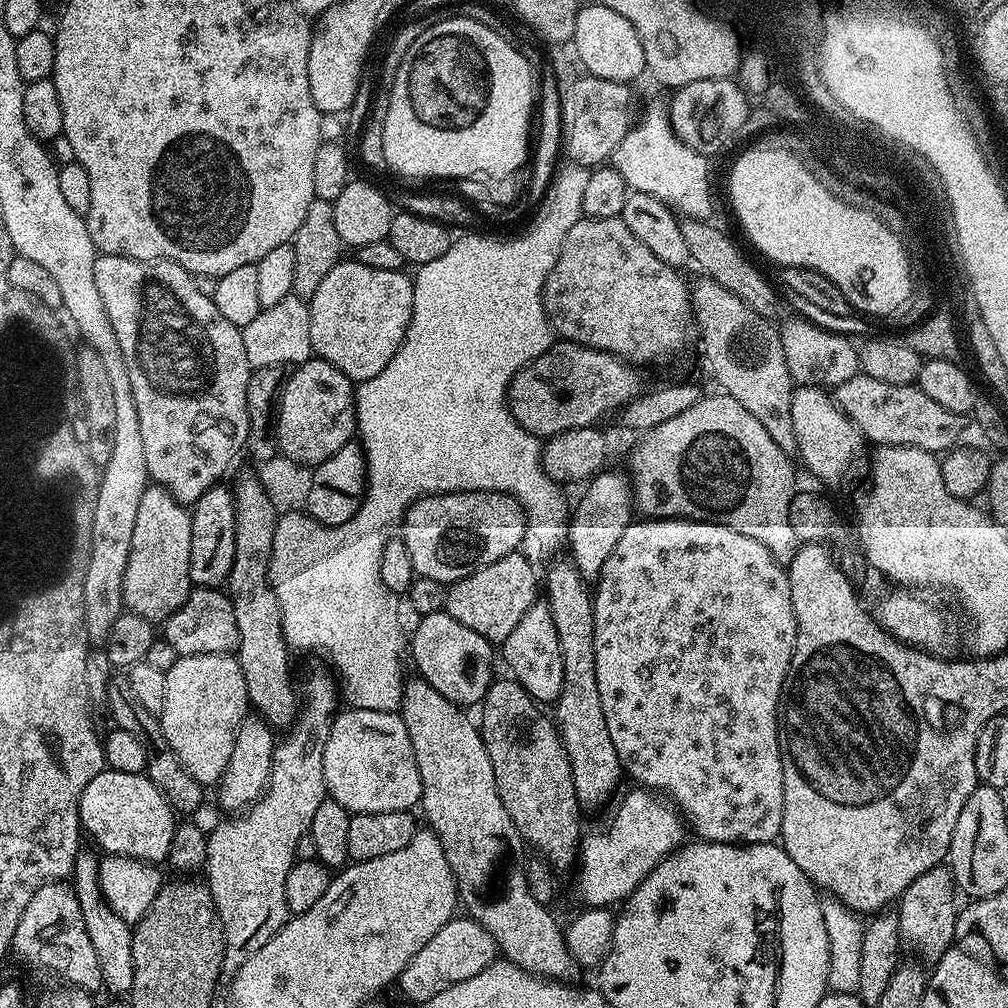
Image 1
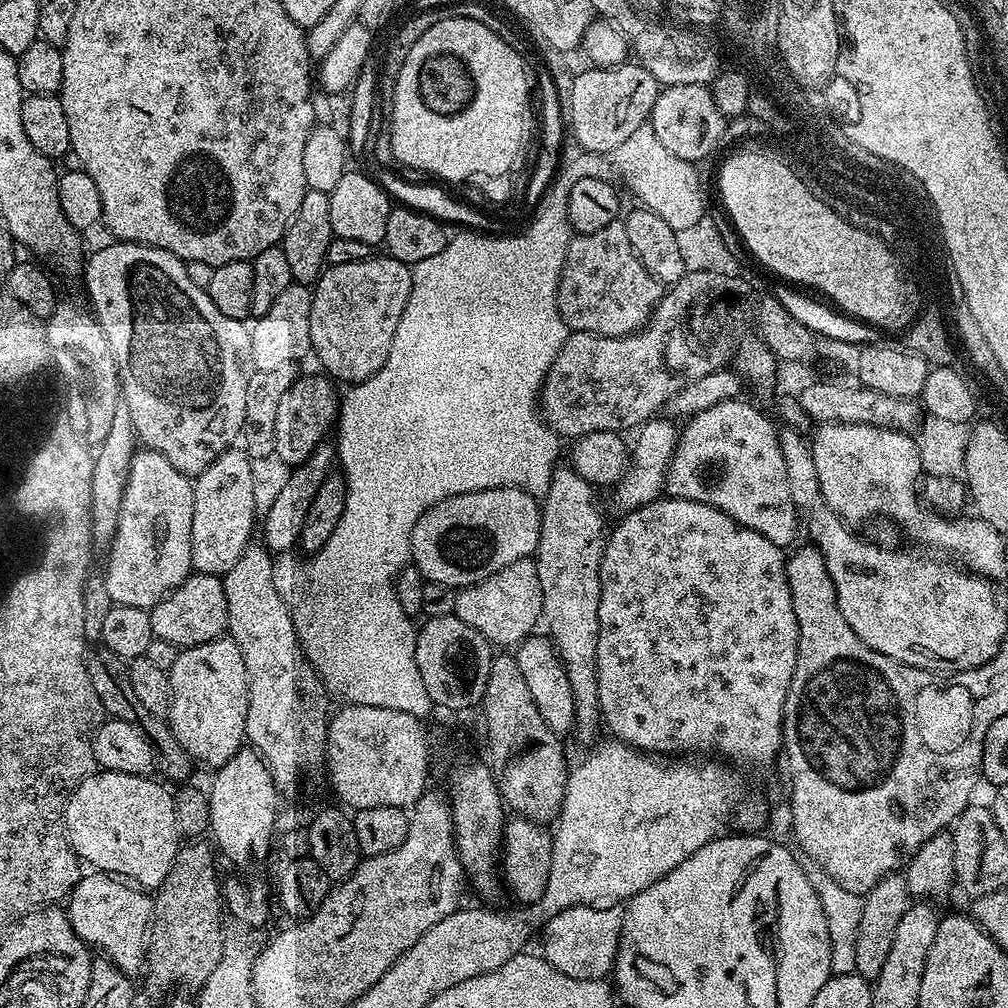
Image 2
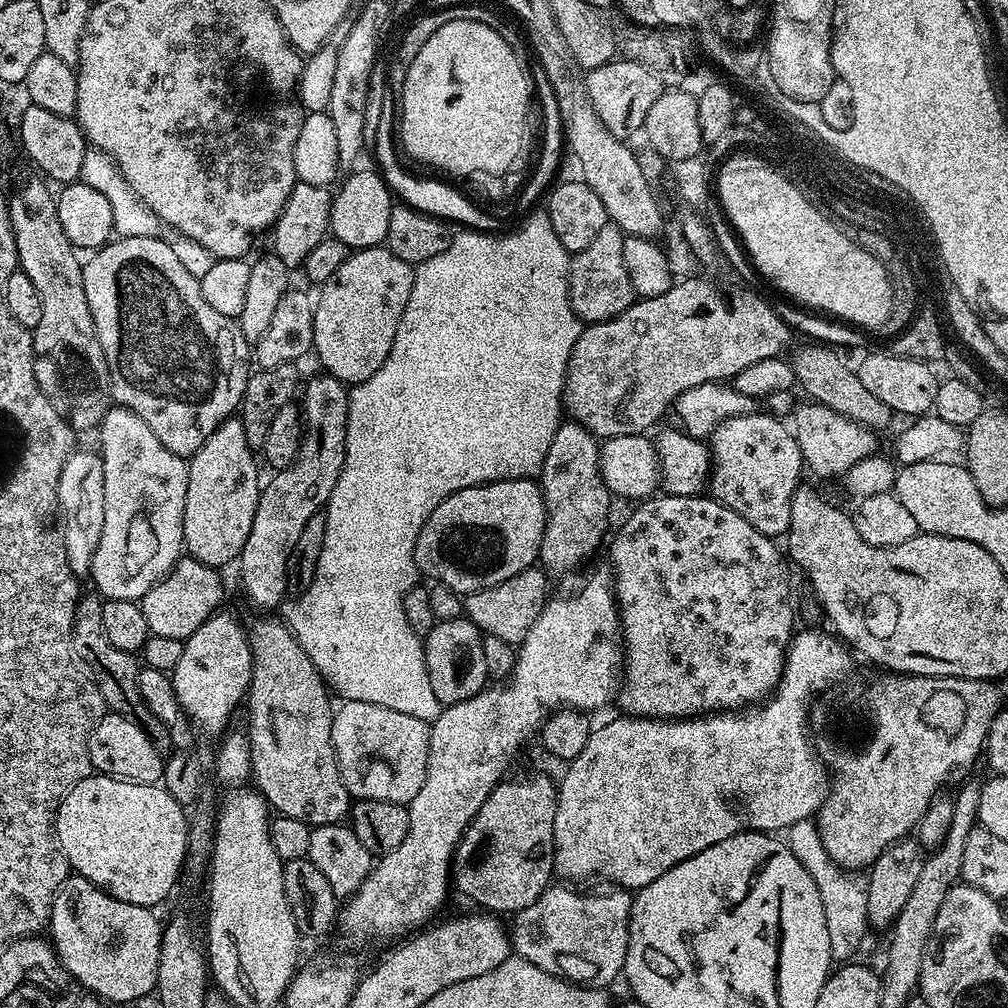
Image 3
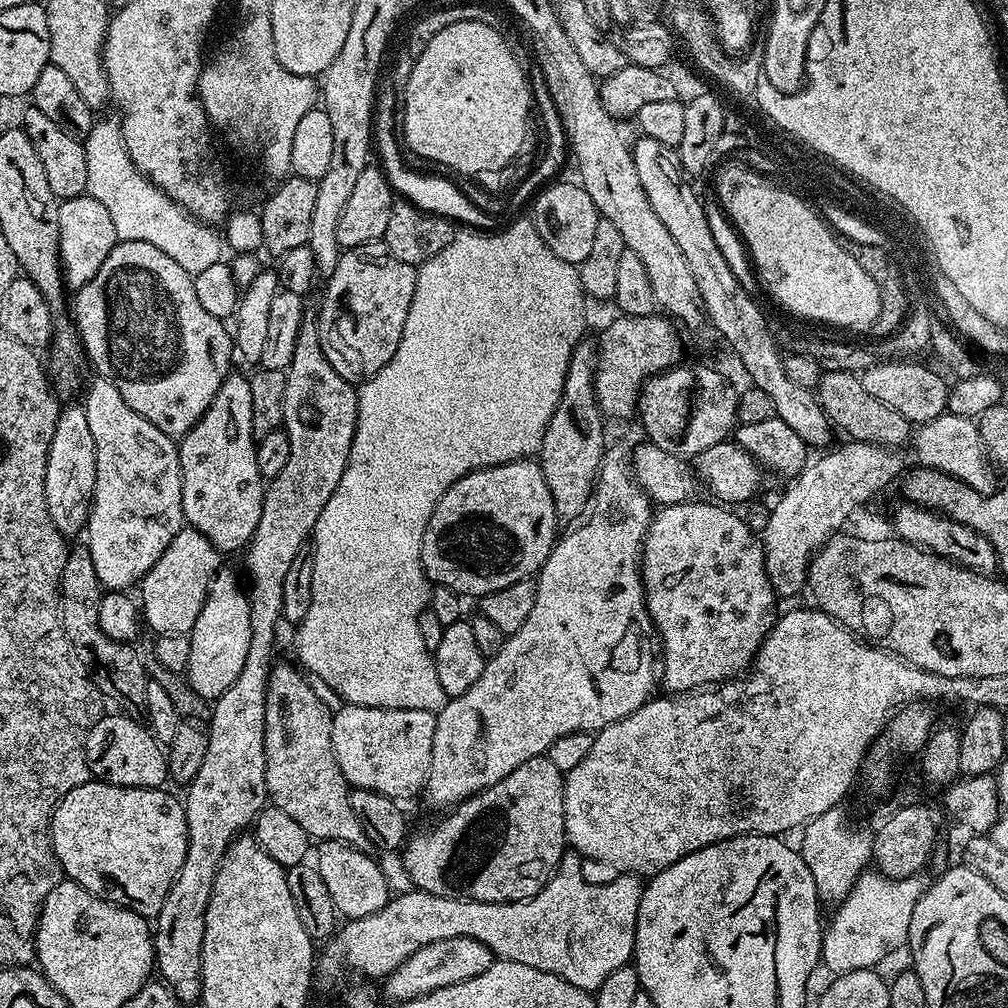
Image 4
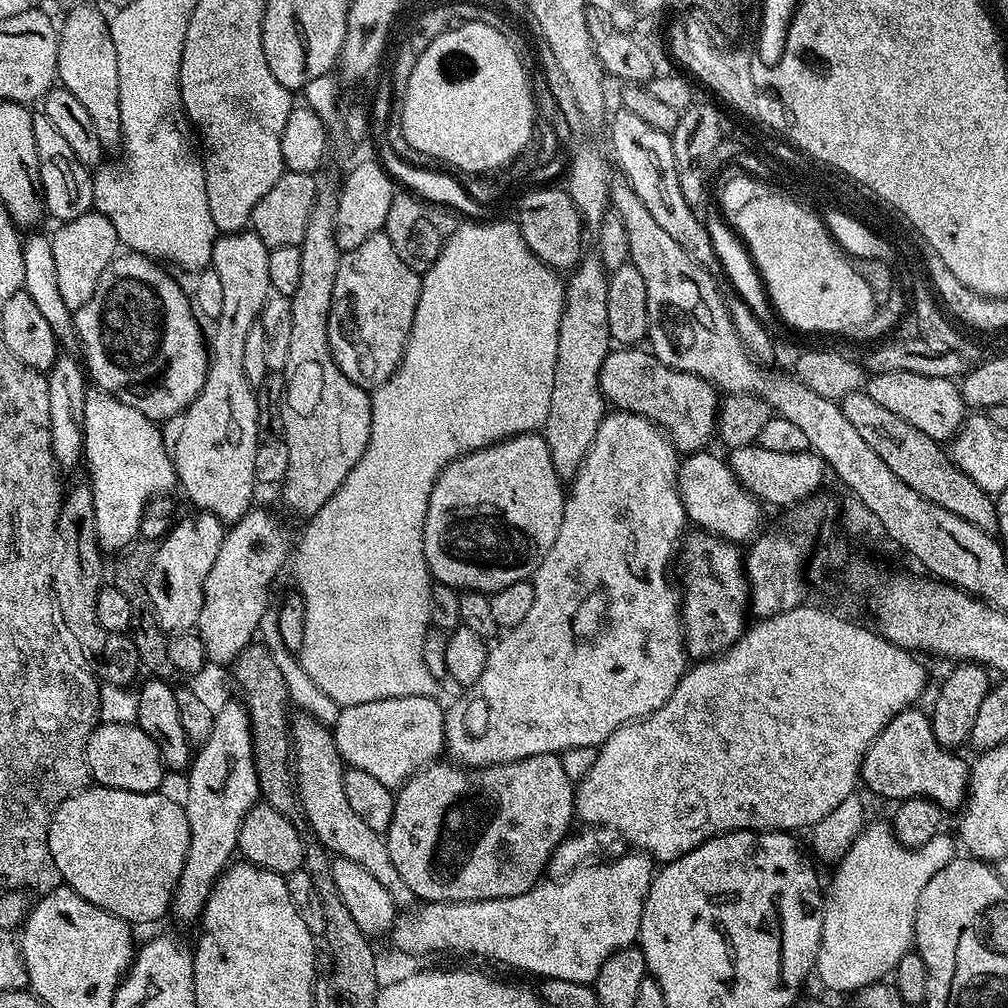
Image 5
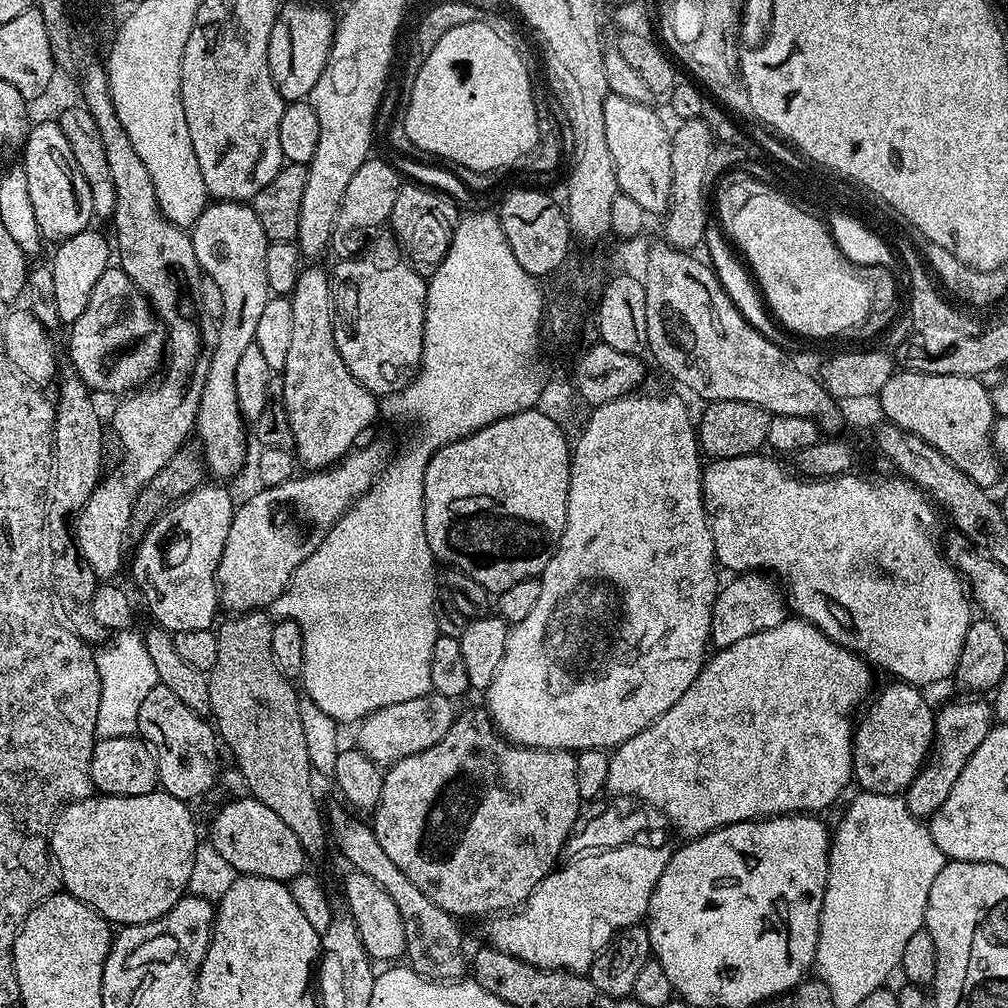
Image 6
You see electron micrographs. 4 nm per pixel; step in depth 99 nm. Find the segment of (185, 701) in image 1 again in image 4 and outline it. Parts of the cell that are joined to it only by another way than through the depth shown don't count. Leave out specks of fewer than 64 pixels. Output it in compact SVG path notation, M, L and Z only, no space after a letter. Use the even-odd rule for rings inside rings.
M227 566L221 567L208 587L208 597L198 614L198 622L194 622L188 636L190 662L186 679L205 701L215 701L216 697L234 686L234 678L242 674L246 654L250 654L251 633L248 593L242 584L240 588L239 578Z

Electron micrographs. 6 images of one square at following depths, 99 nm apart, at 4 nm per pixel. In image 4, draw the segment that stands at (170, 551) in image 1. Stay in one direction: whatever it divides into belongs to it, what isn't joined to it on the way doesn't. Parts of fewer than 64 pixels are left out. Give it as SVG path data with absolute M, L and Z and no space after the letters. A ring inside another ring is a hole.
M96 374L87 384L88 393L82 400L82 407L94 436L97 478L92 507L88 512L86 547L90 550L90 558L94 558L94 570L101 585L108 590L128 590L131 589L131 584L132 587L139 585L144 575L154 566L154 562L162 558L166 546L170 546L172 539L185 527L180 450L173 437L162 434L158 426L146 422L142 414L138 414L124 401L114 382Z

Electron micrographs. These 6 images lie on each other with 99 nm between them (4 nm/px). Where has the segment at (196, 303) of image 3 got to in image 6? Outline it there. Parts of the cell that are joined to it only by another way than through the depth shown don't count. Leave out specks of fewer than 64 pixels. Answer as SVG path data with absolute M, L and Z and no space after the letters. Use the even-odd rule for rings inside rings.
M118 266L108 267L102 278L94 282L94 294L90 294L82 318L70 325L69 332L72 333L68 336L71 367L76 369L89 389L128 394L147 385L157 375L162 364L162 340L161 337L159 340L156 336L148 336L152 332L152 316L154 320L154 309L148 303L148 297Z

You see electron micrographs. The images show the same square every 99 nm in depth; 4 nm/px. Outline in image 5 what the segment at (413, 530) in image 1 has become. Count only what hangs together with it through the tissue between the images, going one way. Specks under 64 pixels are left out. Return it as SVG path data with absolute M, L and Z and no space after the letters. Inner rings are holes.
M539 431L527 432L521 436L511 436L509 440L500 440L497 444L491 444L477 452L468 452L454 462L450 462L442 470L442 474L438 474L438 478L434 482L434 490L430 490L430 502L424 523L424 553L433 581L457 590L491 594L514 582L522 582L531 578L538 570L542 558L546 558L550 546L554 546L554 538L558 538L558 526L562 526L565 499L565 485L562 483L560 475L554 470L554 460L550 458L550 446L546 446L544 437Z

